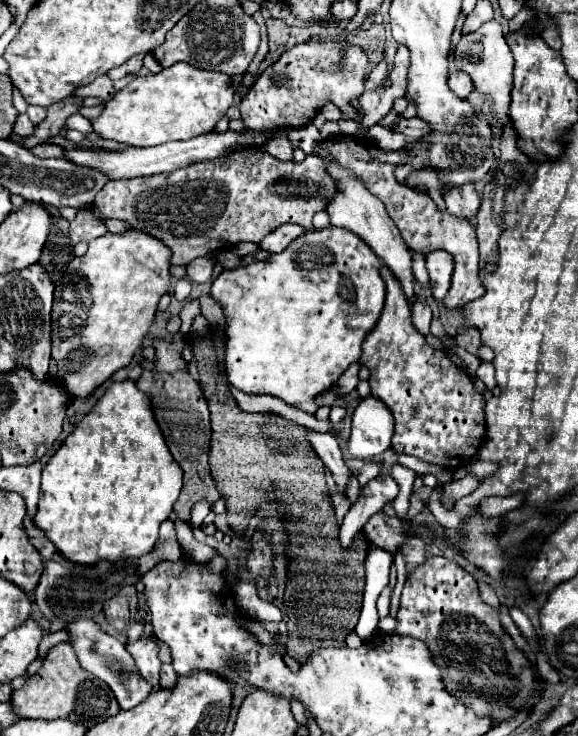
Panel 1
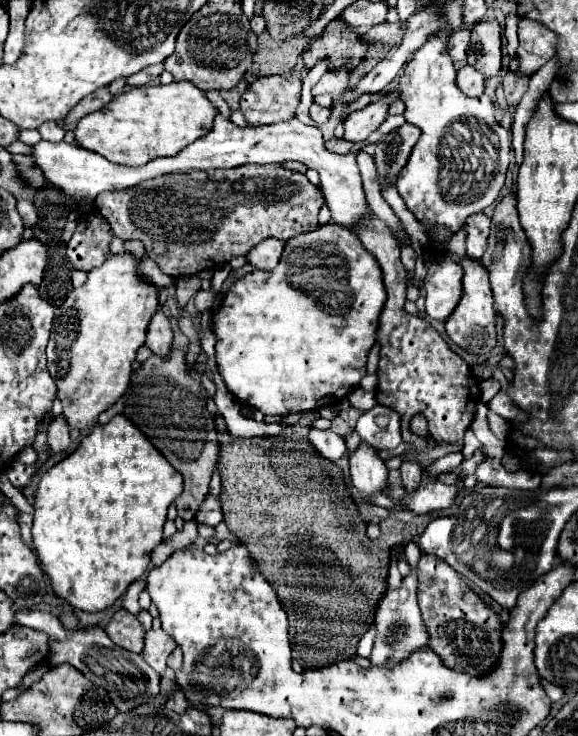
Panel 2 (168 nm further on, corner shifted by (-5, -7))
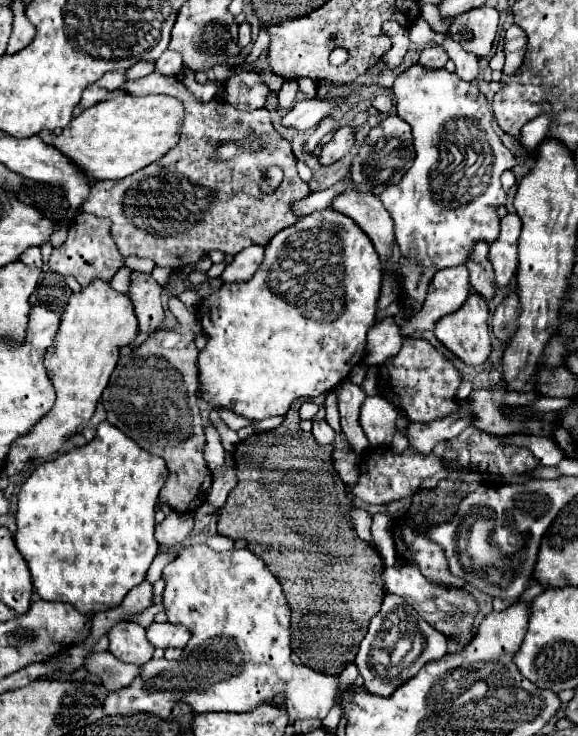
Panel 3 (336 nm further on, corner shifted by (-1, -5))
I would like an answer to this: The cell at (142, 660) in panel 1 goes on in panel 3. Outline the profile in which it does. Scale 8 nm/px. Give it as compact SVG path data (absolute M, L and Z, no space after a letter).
M152 623L146 629L148 641L154 647L160 649L168 649L168 647L186 647L188 639L190 639L190 631L188 627L182 625L174 625L174 623Z

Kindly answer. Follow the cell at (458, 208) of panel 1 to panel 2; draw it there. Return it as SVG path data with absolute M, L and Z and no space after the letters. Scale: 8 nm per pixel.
M476 213L466 219L466 225L462 227L462 231L466 233L466 253L472 259L480 259L484 255L488 229L490 229L490 217L484 213Z

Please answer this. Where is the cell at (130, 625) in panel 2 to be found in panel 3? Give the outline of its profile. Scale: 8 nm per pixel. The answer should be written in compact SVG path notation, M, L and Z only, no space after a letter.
M126 621L116 623L110 629L108 639L110 639L108 651L114 657L122 659L124 663L144 665L146 661L152 659L154 647L146 639L146 629L136 623L126 623Z

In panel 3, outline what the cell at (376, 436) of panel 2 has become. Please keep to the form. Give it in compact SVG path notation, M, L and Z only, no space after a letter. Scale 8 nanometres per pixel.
M368 397L360 411L360 425L374 447L390 445L396 431L398 409L384 397Z

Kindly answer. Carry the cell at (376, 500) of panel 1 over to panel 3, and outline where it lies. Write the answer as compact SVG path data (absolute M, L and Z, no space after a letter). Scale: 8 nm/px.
M344 379L336 387L336 397L338 397L340 425L342 425L342 431L346 435L346 443L354 453L360 455L370 445L370 443L366 443L366 435L364 435L364 431L362 431L362 427L358 423L360 407L362 407L366 395L358 385Z

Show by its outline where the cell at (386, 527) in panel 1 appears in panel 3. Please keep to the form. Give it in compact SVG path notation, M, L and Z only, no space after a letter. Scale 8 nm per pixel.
M352 507L350 513L352 513L352 525L354 525L356 535L358 535L362 541L370 543L370 541L372 541L372 533L370 533L372 517L370 517L370 513L366 513L364 509L358 509L358 507Z

